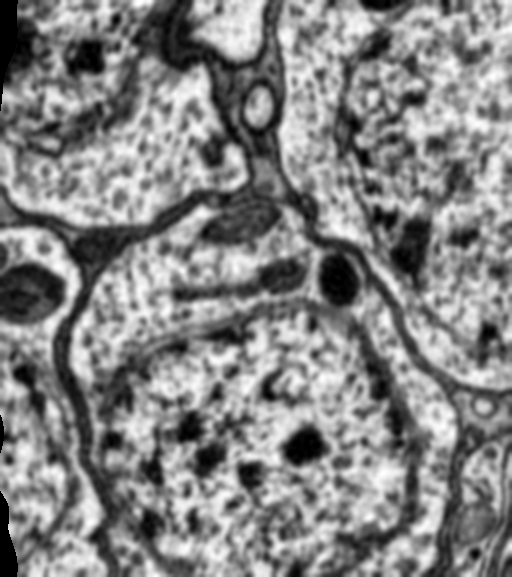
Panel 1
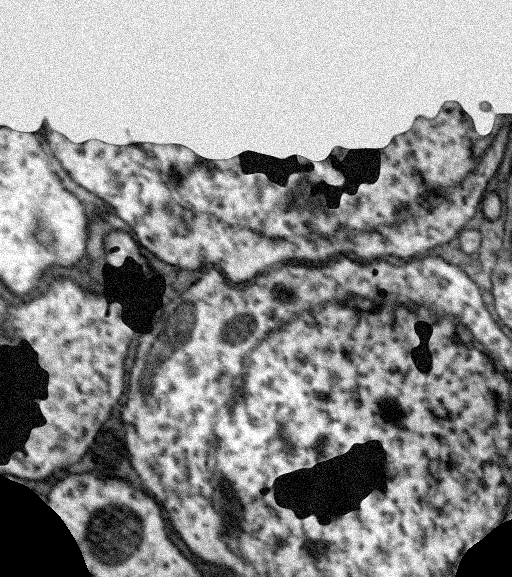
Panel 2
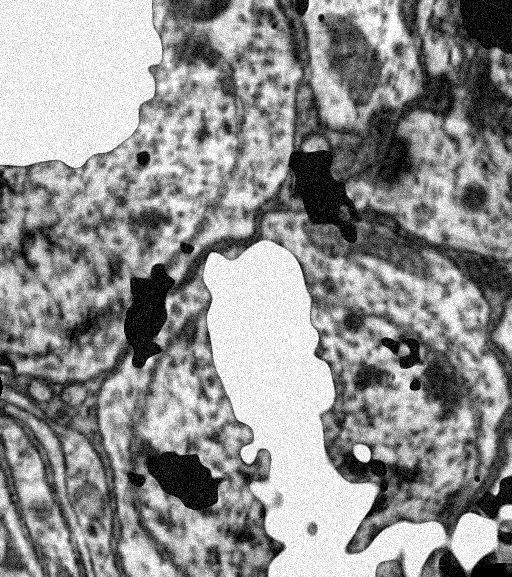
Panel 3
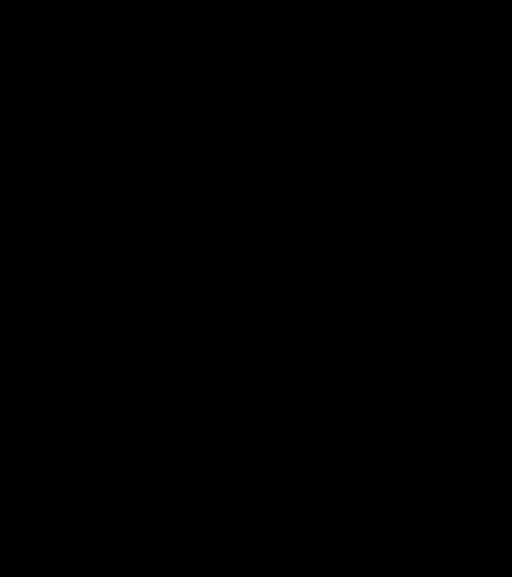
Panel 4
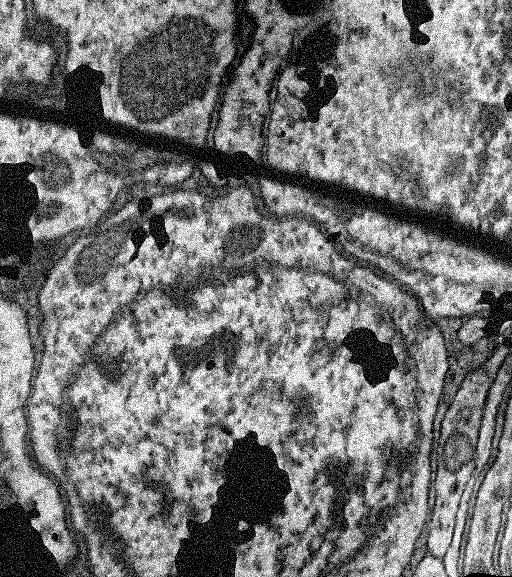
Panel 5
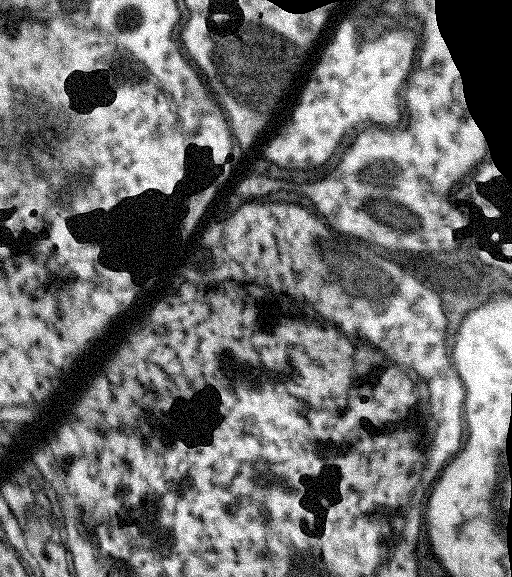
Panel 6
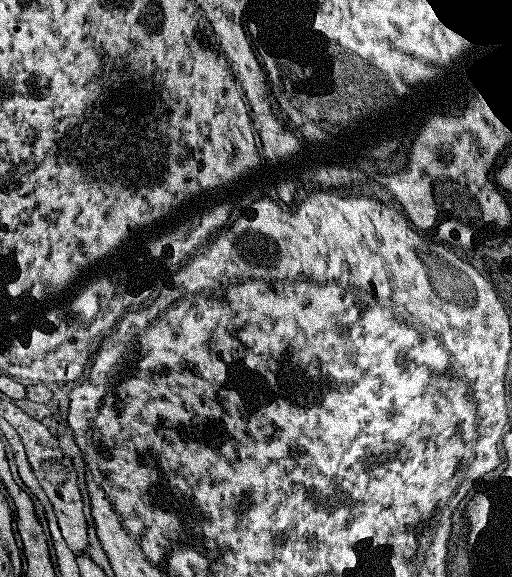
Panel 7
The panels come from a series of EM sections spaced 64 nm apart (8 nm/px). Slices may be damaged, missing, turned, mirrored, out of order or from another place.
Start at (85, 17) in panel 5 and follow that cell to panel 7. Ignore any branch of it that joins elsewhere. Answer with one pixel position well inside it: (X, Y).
(413, 74)

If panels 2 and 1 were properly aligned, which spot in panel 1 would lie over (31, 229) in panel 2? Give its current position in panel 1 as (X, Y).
(222, 25)

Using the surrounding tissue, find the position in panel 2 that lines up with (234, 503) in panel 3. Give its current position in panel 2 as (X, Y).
(435, 435)

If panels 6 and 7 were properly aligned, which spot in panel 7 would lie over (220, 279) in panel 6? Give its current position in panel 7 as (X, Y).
(290, 280)

